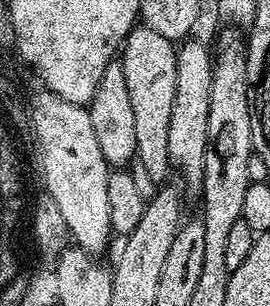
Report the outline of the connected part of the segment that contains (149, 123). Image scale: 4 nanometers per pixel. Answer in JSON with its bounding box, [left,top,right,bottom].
[118,24,177,184]

